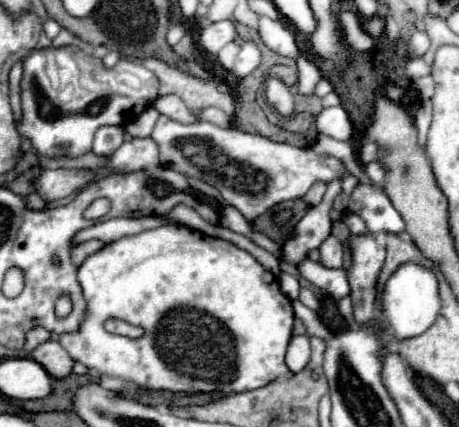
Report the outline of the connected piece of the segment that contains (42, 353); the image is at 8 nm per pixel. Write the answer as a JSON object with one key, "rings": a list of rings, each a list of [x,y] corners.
{"rings":[[[47,341],[43,345],[39,345],[31,357],[41,363],[45,367],[45,371],[55,377],[55,379],[63,379],[67,375],[73,373],[73,365],[75,361],[69,357],[69,353],[55,341]]]}

